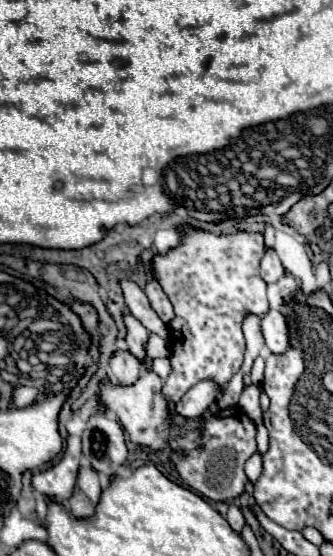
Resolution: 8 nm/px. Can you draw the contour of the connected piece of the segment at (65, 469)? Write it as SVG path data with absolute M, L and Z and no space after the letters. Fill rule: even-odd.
M69 434L67 446L57 464L51 468L33 474L31 482L39 494L53 496L57 502L63 502L71 496L75 486L75 470L81 464L81 438Z

